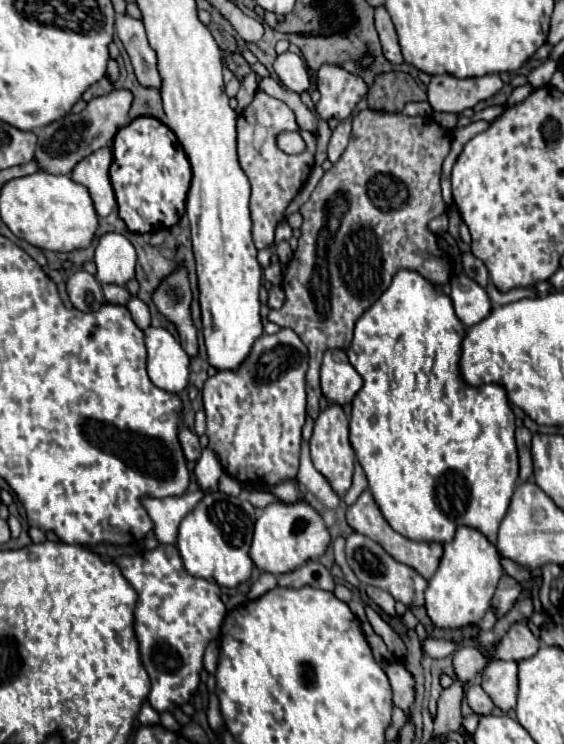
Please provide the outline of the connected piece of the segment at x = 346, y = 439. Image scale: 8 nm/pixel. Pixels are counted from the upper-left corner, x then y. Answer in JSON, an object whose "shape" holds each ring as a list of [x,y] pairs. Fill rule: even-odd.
{"shape":[[[330,405],[324,409],[316,423],[314,423],[314,435],[310,439],[310,451],[314,467],[328,479],[332,489],[338,497],[344,497],[346,491],[352,485],[352,469],[354,469],[354,449],[350,443],[350,429],[348,429],[348,417],[344,415],[340,405]]]}

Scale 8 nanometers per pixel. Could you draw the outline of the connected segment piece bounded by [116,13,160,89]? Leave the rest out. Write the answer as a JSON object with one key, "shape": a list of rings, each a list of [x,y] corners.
{"shape":[[[124,13],[116,19],[116,33],[132,59],[138,83],[144,87],[160,89],[160,75],[156,73],[156,53],[152,53],[152,47],[148,45],[144,23]]]}

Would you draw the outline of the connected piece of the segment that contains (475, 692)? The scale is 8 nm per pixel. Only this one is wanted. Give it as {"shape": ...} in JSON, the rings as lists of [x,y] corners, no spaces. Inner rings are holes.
{"shape":[[[470,685],[470,687],[468,687],[466,701],[468,701],[468,705],[472,707],[472,711],[478,713],[478,715],[490,715],[492,709],[494,709],[492,699],[488,697],[488,693],[486,693],[480,685]]]}

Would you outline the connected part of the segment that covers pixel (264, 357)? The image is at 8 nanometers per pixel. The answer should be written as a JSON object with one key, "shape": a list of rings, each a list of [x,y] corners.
{"shape":[[[280,329],[274,335],[262,335],[238,369],[224,369],[208,377],[202,391],[206,413],[208,447],[218,455],[224,471],[240,483],[274,487],[284,479],[296,479],[302,427],[306,421],[306,383],[308,349],[292,329]]]}

